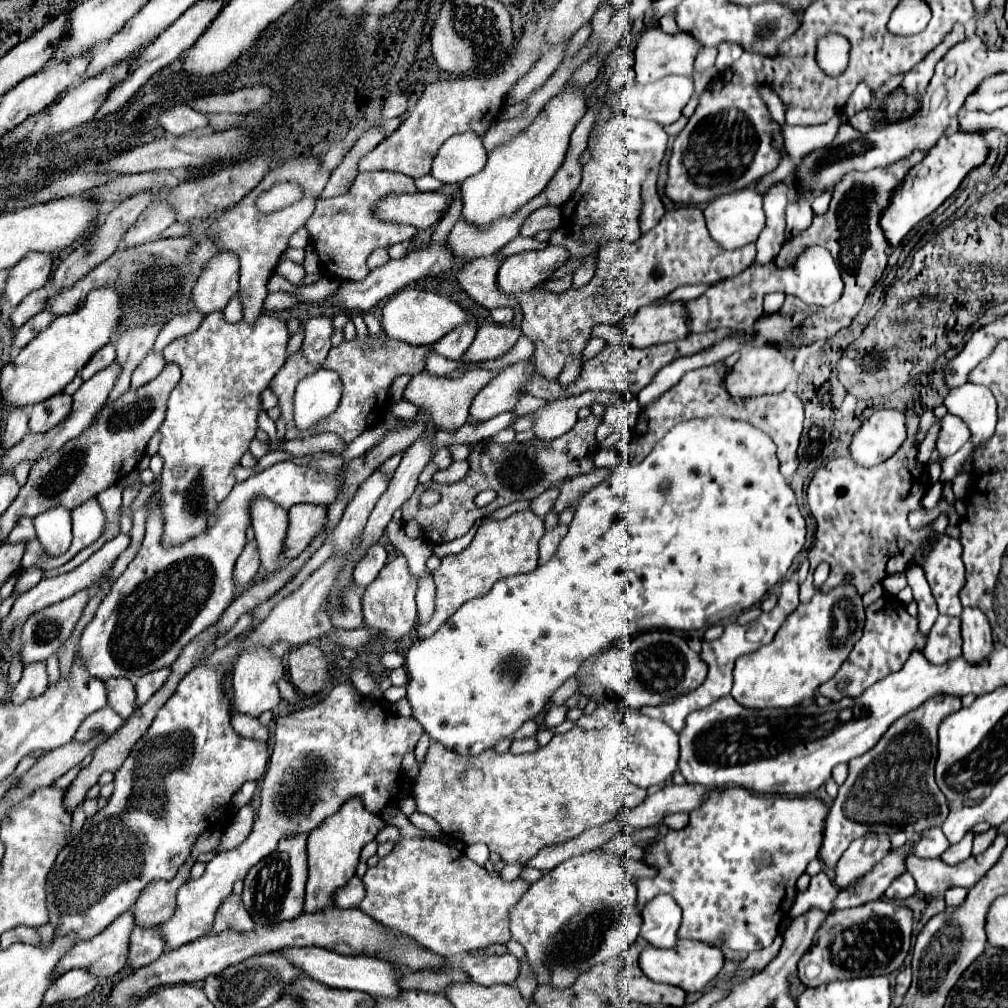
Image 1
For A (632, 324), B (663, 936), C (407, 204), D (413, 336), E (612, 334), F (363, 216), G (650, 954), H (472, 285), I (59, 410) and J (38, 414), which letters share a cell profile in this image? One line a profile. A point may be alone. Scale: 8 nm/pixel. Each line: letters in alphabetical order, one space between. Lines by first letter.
A
B
C
D
E
F
G
H
I J

